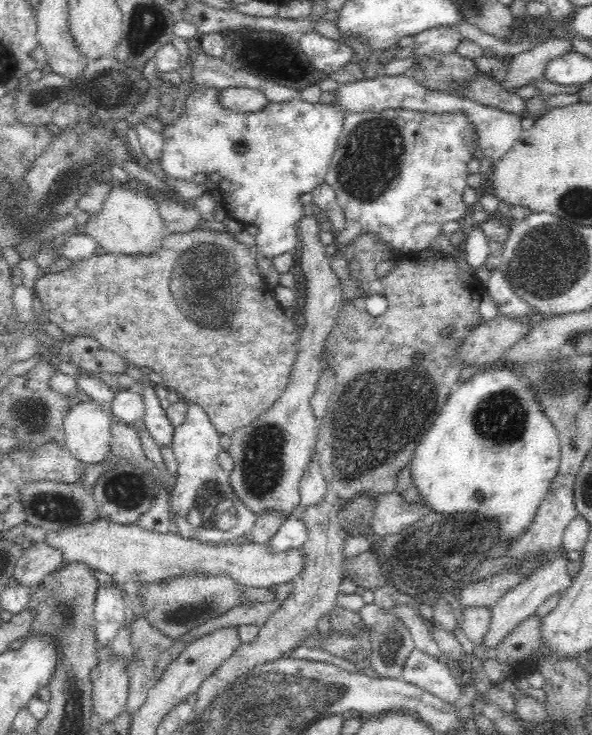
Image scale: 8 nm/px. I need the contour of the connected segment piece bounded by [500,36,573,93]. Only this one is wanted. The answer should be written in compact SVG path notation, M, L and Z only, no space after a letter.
M556 36L543 38L531 50L515 54L508 60L507 75L500 85L510 93L515 88L534 84L534 80L544 80L543 76L548 63L573 50L570 38Z

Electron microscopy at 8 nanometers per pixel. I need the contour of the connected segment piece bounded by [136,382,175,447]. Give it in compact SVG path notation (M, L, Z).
M151 382L148 386L137 383L137 388L143 396L145 412L142 421L145 428L152 436L158 446L171 446L174 434L174 427L168 420L165 410L160 407L160 400L154 391L154 384Z

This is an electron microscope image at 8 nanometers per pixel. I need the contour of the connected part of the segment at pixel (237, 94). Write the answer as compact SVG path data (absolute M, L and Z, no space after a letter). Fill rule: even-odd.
M223 88L218 100L224 108L232 112L266 112L272 106L262 92L253 88Z

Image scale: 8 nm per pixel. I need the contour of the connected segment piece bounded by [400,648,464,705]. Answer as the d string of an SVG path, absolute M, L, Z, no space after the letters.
M416 648L406 658L400 678L423 688L450 705L464 694L464 689L456 684L448 669L447 661L439 660Z

